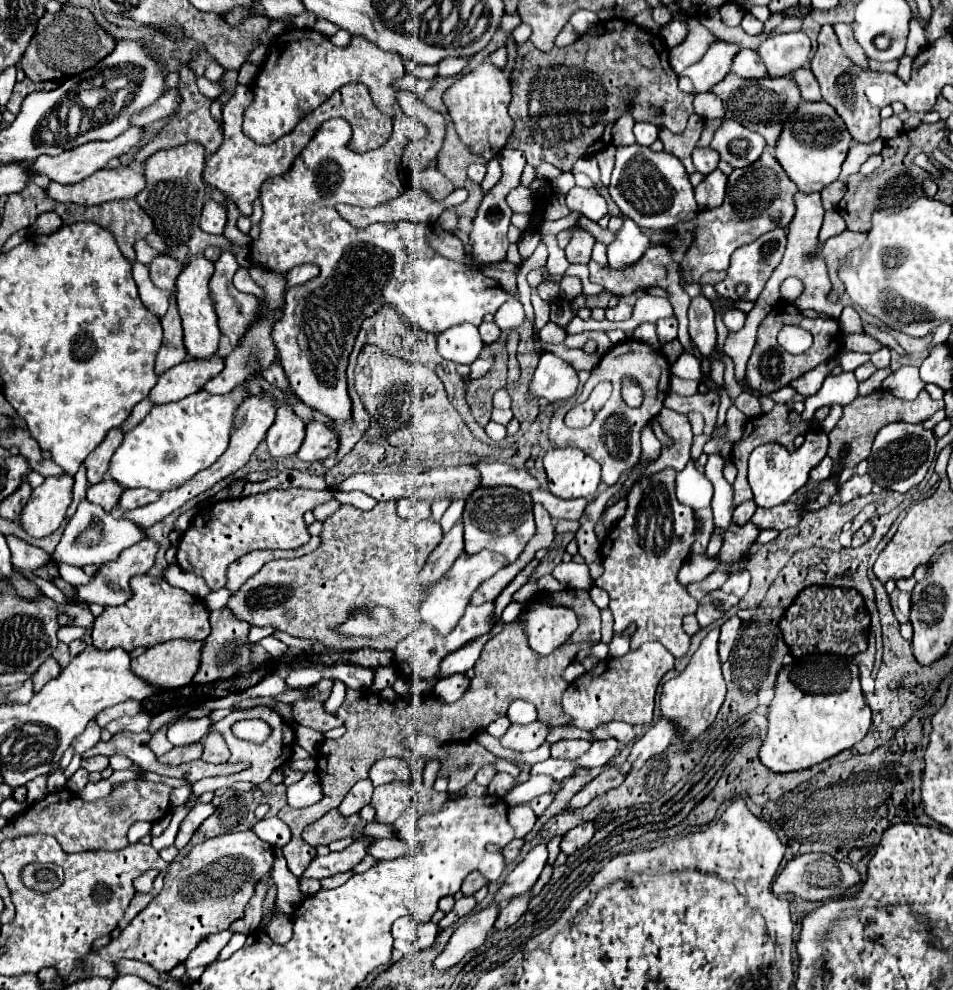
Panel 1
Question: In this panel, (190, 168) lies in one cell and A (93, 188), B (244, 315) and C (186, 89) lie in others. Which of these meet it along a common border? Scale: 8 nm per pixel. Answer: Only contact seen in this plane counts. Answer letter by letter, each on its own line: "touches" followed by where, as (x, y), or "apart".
A: touches (144, 181)
B: touches (233, 256)
C: touches (184, 144)

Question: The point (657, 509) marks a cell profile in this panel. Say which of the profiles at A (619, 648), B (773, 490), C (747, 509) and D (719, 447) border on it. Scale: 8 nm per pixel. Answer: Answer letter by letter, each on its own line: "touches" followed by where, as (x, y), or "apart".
A: touches (630, 635)
B: apart
C: apart
D: apart

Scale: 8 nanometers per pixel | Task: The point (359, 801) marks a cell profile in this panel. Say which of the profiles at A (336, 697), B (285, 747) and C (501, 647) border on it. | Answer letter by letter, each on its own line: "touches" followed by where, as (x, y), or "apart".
A: apart
B: apart
C: touches (349, 790)

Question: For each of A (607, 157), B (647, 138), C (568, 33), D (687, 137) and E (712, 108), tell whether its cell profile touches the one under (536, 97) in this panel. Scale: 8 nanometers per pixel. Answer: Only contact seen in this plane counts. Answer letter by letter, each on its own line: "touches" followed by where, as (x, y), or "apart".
A: touches (603, 148)
B: touches (648, 122)
C: touches (567, 46)
D: touches (674, 132)
E: touches (692, 104)

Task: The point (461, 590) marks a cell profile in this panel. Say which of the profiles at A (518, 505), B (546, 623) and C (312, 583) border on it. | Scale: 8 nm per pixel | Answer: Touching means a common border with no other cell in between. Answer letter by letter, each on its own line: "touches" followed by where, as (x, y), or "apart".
A: touches (489, 550)
B: apart
C: touches (419, 615)

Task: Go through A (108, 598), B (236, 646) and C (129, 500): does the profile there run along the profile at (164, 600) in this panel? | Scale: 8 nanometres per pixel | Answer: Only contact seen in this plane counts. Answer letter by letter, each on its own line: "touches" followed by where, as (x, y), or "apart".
A: touches (131, 591)
B: touches (209, 627)
C: apart

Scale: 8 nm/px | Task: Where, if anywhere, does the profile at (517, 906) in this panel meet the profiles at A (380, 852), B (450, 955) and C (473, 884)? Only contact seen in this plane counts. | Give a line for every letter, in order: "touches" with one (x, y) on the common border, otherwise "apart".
A: apart
B: touches (495, 919)
C: apart

